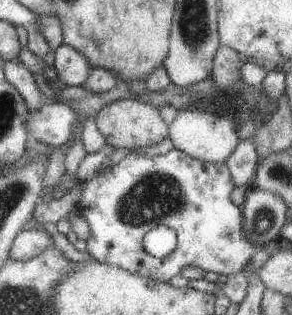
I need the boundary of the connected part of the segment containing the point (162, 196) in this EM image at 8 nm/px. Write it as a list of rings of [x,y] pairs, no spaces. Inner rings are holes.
[[[174,148],[157,156],[130,152],[115,165],[99,169],[90,179],[80,184],[82,193],[75,211],[88,224],[90,234],[85,240],[85,251],[97,262],[119,267],[152,281],[167,282],[185,265],[198,267],[205,272],[213,271],[218,276],[240,272],[256,249],[240,235],[239,207],[230,201],[229,196],[235,186],[224,162],[203,162]],[[157,225],[170,228],[176,238],[174,249],[161,258],[147,254],[141,244],[143,235]]]

